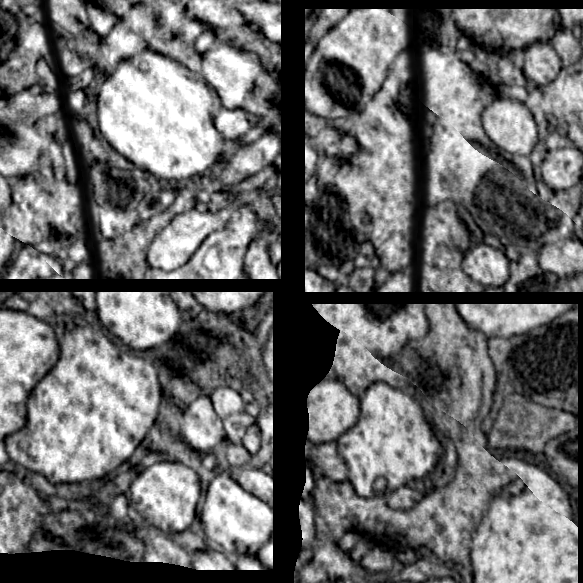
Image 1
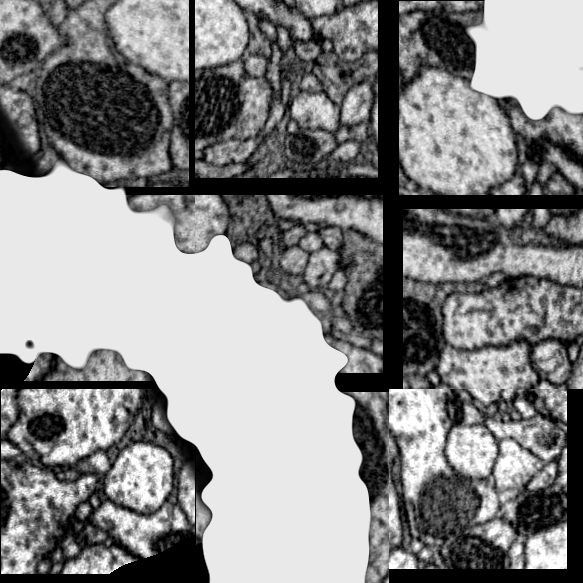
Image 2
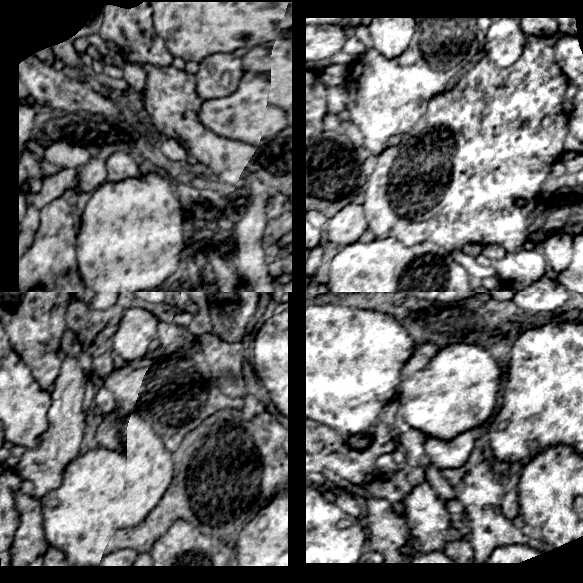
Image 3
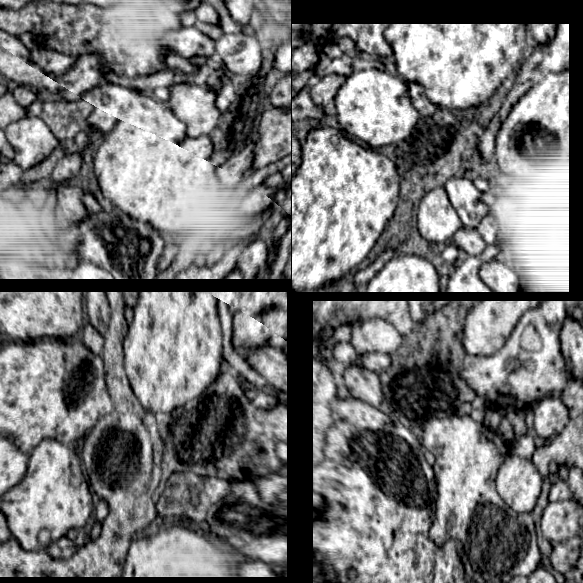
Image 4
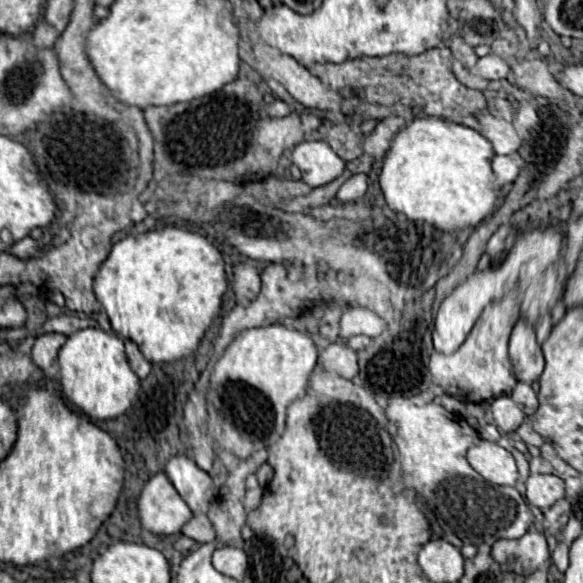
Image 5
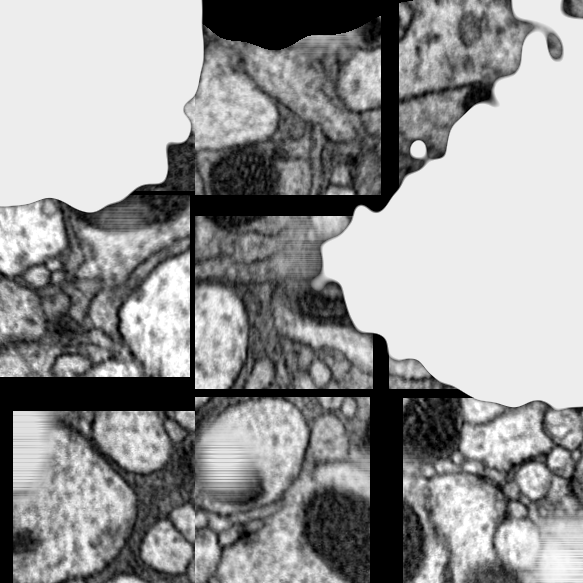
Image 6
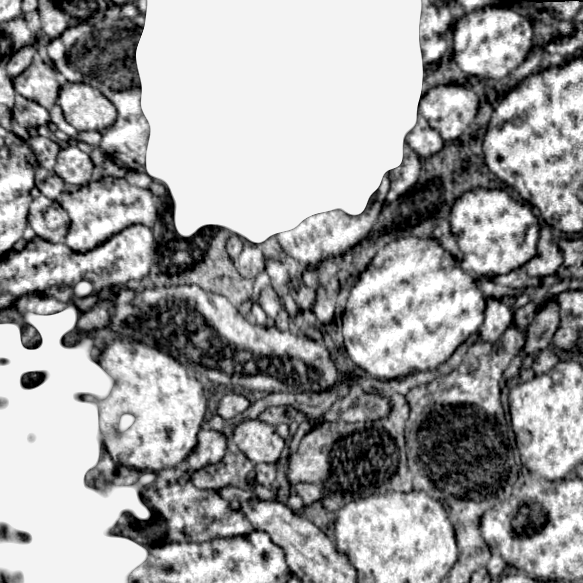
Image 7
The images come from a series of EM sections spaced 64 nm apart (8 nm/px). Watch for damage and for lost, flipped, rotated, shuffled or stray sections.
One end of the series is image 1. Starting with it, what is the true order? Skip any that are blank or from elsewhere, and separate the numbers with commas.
1, 4, 5, 3, 7, 6, 2

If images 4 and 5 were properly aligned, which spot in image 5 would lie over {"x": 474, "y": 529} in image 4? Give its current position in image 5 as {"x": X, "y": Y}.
{"x": 441, "y": 491}

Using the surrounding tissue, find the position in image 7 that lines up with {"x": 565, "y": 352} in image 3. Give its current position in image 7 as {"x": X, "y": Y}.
{"x": 523, "y": 127}

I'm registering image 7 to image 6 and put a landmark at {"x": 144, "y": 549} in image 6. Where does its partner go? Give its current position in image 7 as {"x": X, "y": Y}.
{"x": 475, "y": 106}

